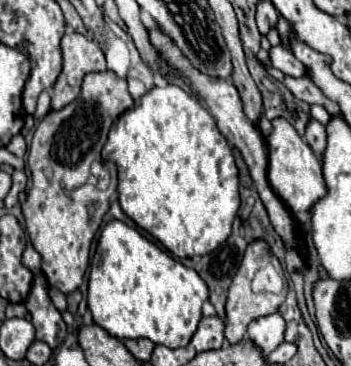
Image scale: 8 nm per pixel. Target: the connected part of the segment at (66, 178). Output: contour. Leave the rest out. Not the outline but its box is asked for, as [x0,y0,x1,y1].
[22,71,132,295]

